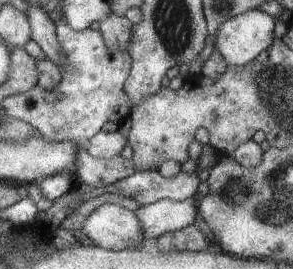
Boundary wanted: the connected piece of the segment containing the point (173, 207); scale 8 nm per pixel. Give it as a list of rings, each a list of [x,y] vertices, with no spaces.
[[[186,198],[182,202],[174,200],[158,200],[150,206],[142,206],[136,210],[136,216],[142,224],[144,238],[160,238],[168,232],[178,232],[196,220],[194,198]]]

